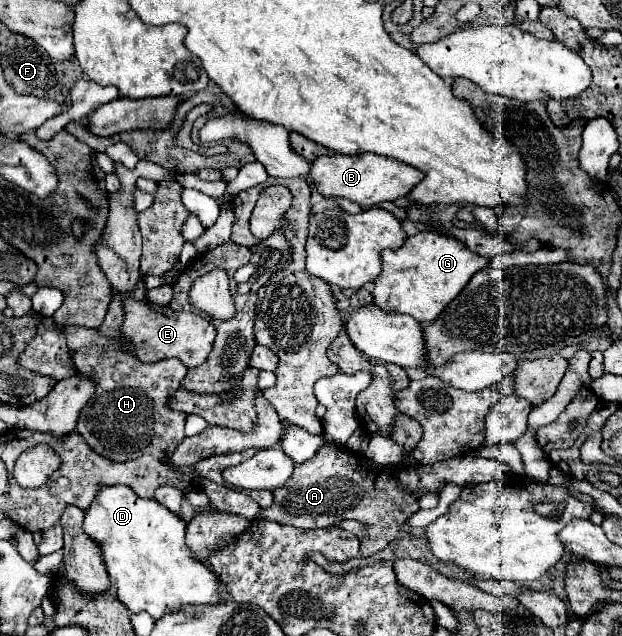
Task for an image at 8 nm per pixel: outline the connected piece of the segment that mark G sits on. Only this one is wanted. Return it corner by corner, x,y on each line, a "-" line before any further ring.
418,232
406,238
398,250
382,252
382,272
374,280
374,304
380,310
410,314
420,324
430,324
468,284
470,276
488,264
486,258
470,252
460,240
438,234

